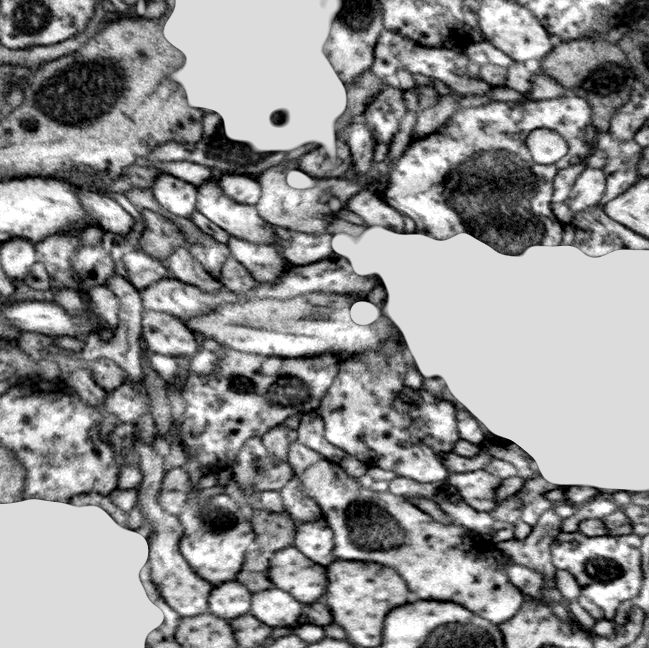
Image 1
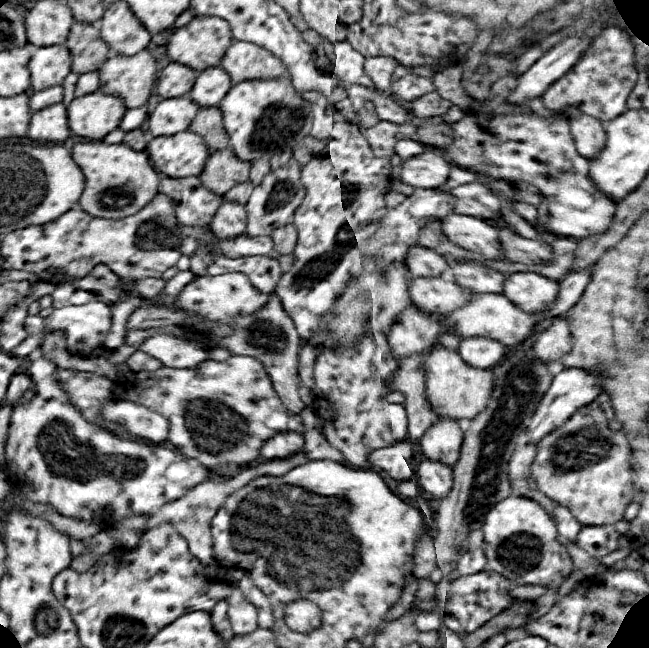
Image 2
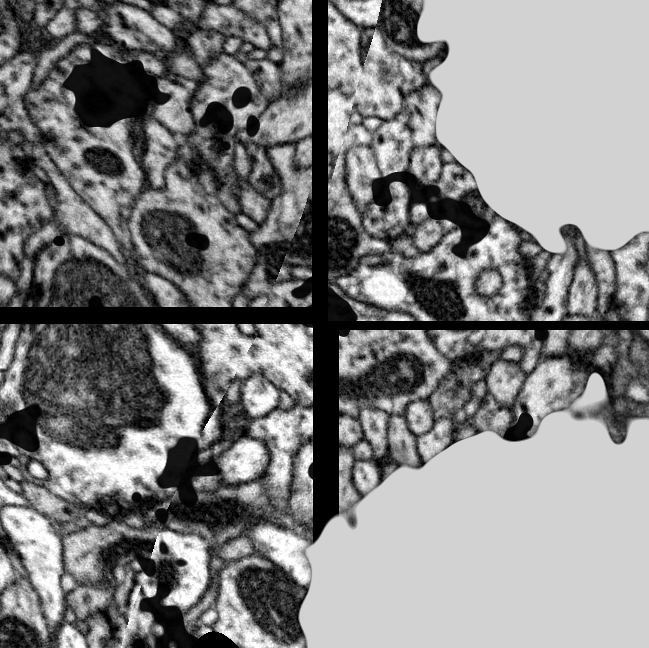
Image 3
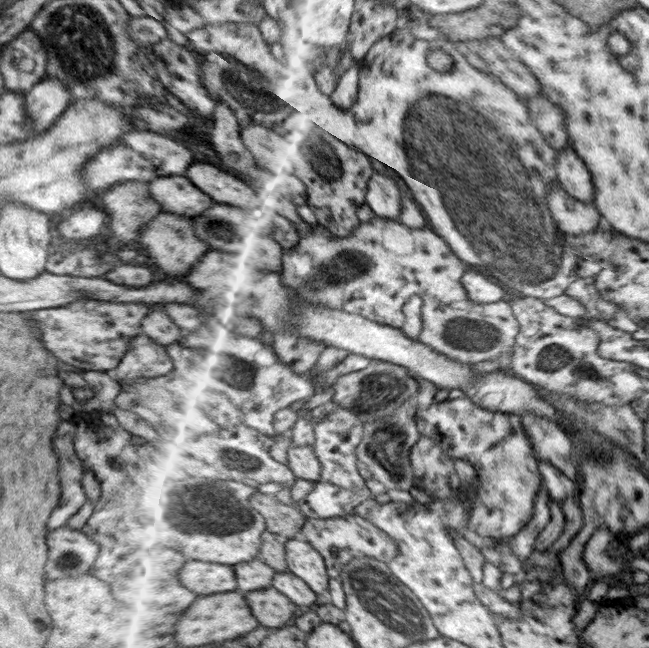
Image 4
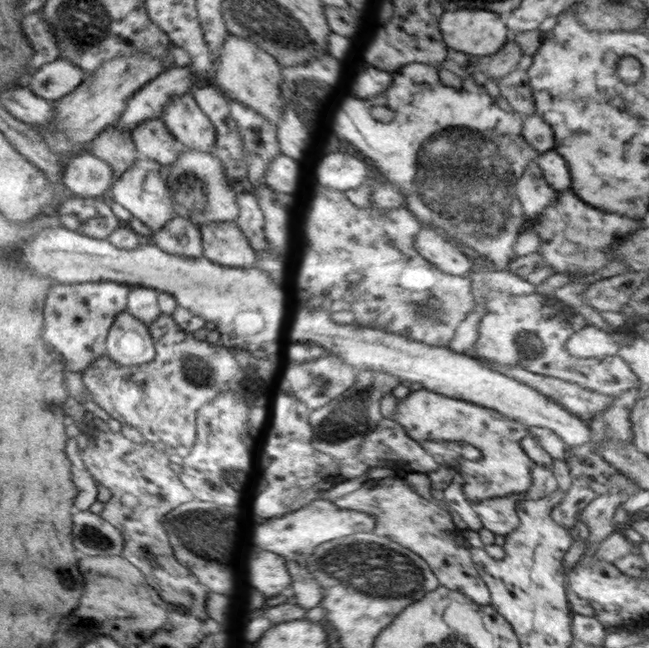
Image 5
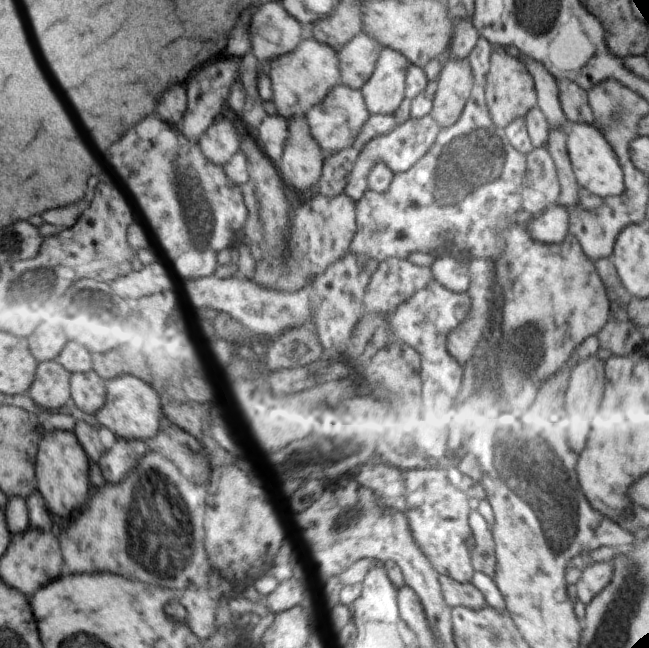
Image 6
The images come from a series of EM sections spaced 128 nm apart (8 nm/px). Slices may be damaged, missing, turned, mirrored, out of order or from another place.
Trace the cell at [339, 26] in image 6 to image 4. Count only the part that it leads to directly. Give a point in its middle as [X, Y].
[131, 206]

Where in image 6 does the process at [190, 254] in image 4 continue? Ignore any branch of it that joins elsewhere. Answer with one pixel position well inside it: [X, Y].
[297, 80]

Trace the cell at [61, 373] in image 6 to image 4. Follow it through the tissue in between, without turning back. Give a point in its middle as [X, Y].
[269, 607]

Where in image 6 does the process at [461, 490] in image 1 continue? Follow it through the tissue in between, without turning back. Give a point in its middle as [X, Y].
[328, 535]

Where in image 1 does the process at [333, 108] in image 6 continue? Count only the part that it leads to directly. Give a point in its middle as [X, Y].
[262, 260]

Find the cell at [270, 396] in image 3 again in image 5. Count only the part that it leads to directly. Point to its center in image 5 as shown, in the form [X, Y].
[342, 171]

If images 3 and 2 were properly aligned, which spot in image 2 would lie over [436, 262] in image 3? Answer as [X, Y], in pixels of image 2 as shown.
[315, 241]

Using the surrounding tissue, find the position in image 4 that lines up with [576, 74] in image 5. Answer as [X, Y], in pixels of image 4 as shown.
[570, 46]

